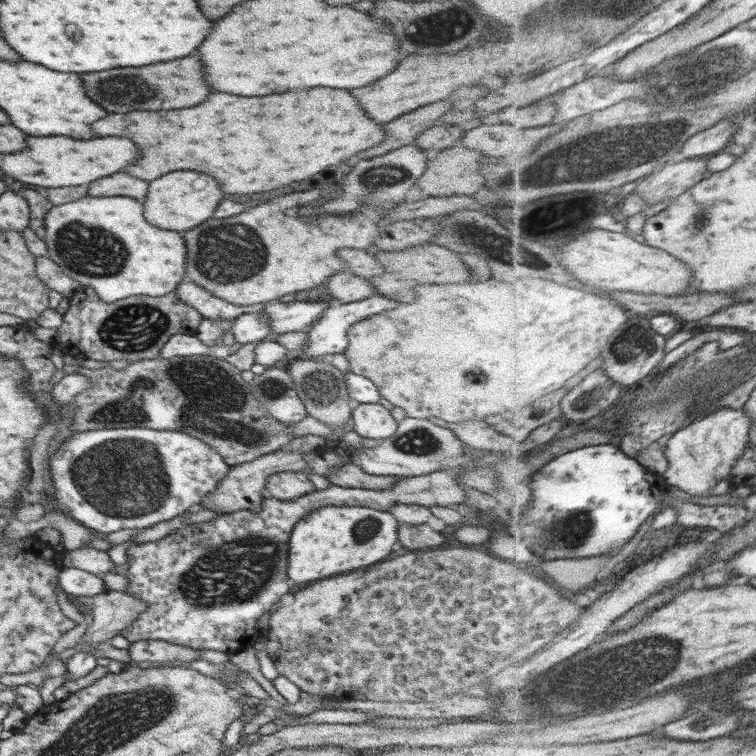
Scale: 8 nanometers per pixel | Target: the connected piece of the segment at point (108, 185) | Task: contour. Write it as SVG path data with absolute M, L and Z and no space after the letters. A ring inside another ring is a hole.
M111 174L87 184L87 196L101 198L101 196L129 196L129 198L143 198L147 192L147 182L131 178L127 174Z

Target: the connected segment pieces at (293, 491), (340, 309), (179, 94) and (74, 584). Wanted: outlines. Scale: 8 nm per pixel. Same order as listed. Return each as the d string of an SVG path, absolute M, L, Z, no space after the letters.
M281 471L267 476L265 481L265 496L290 501L315 490L306 473L301 471Z
M374 293L365 298L365 300L357 300L357 302L348 303L331 303L327 309L323 309L321 317L307 328L307 340L301 345L301 351L291 354L290 360L299 358L324 359L335 353L342 353L347 347L347 329L349 326L377 313L394 309L399 305L397 300L393 300L386 295Z
M187 56L181 60L149 64L143 68L115 68L115 70L83 74L81 84L89 100L95 100L95 104L113 114L131 110L189 108L201 102L209 94L209 90L201 80L199 68L201 68L199 60L195 56Z
M61 568L57 583L64 593L83 597L88 602L95 595L107 592L101 576L83 572L78 568Z

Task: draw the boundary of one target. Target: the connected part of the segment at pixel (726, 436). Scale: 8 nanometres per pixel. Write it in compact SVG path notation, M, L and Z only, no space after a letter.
M723 408L703 416L703 419L695 421L694 424L677 432L675 436L671 436L666 444L666 456L670 463L669 469L663 474L666 482L691 496L697 496L697 498L709 496L711 490L721 480L725 480L725 476L731 474L731 471L736 468L736 465L741 462L741 458L747 453L751 423L753 423L753 418L746 414L744 408L740 410Z

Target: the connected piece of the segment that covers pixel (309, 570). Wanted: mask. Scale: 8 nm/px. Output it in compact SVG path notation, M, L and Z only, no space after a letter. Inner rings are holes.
M359 505L321 507L303 515L287 538L285 575L290 582L311 582L363 568L390 557L400 523L389 511Z

